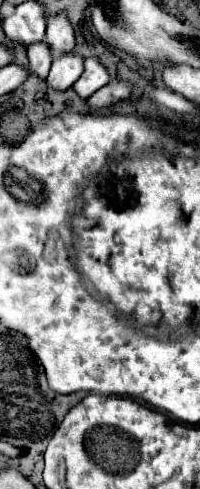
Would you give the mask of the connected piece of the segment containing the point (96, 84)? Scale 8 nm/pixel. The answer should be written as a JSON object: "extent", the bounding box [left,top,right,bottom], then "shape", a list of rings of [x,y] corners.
{"extent":[72,58,108,98],"shape":[[[86,58],[84,60],[84,72],[82,78],[78,78],[78,82],[74,82],[72,90],[80,96],[80,98],[90,98],[98,88],[102,88],[108,82],[108,72],[106,68],[96,60],[96,58]]]}

